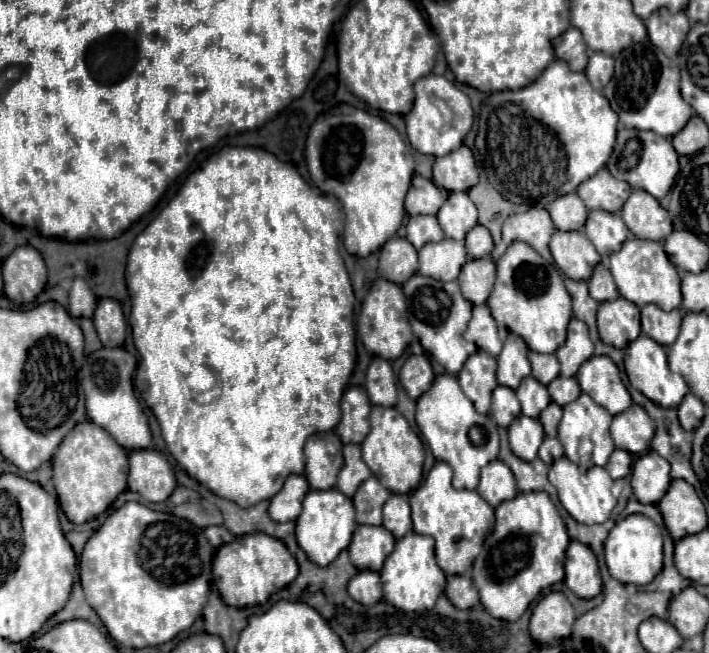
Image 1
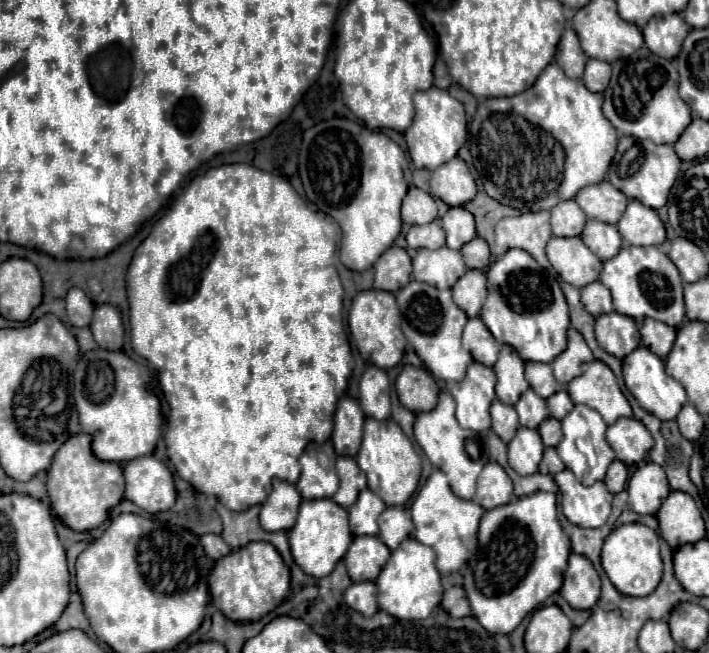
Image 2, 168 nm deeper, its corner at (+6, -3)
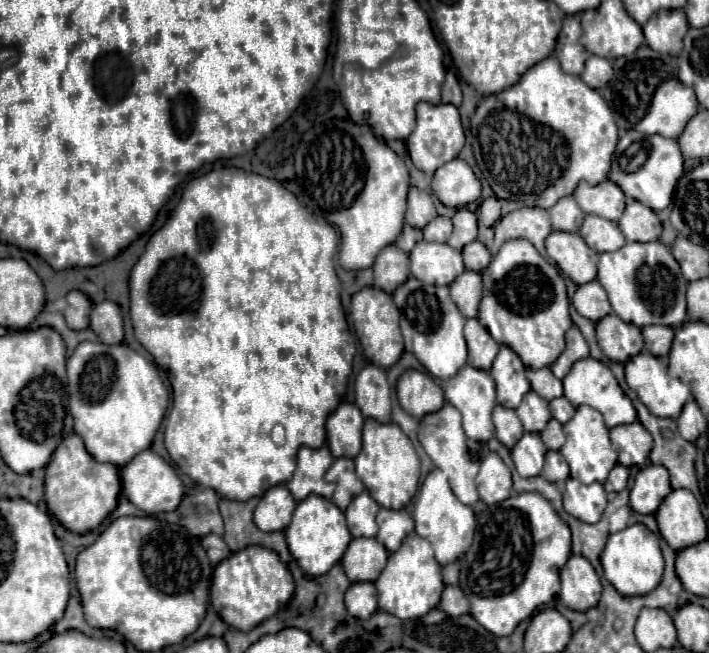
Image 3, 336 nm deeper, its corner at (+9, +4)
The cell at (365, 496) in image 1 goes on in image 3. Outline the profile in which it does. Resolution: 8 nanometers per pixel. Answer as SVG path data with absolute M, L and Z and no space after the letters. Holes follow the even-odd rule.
M364 491L352 499L352 505L348 505L348 509L344 511L348 517L348 529L350 529L352 537L376 537L378 509L380 509L380 505L370 497L368 491Z

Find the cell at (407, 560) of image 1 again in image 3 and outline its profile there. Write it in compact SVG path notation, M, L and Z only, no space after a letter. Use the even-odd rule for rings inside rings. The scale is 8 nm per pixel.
M410 533L398 551L388 555L388 563L382 569L380 577L374 581L378 589L378 607L400 619L416 619L434 609L440 603L440 593L444 589L440 565L434 559L432 547L426 539Z

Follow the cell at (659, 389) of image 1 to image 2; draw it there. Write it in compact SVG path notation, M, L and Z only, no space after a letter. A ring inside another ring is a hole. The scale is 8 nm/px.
M645 346L637 348L633 354L623 358L623 376L625 376L625 386L637 398L641 408L645 412L651 412L659 420L673 420L679 414L679 408L687 402L685 388L677 380L665 374L663 360Z

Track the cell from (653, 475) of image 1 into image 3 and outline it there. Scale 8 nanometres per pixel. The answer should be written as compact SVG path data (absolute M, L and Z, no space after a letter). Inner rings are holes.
M648 463L634 479L634 487L630 491L630 507L638 513L654 515L660 501L672 491L668 469L664 465Z

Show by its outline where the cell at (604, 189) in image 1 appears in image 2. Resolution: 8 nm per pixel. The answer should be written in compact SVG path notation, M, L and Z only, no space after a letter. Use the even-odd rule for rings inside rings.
M611 182L583 188L583 192L575 196L575 202L579 204L579 208L583 208L589 218L603 220L607 224L617 224L619 216L623 216L627 208L627 198L623 196L623 192L611 186Z

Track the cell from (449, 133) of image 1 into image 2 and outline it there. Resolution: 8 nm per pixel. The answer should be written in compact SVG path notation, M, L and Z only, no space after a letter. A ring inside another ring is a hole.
M429 88L425 92L417 92L413 96L415 102L415 120L405 132L407 148L411 154L411 160L417 168L435 170L439 164L445 164L447 160L455 158L459 148L467 140L467 120L463 106L449 96L449 92L439 88Z

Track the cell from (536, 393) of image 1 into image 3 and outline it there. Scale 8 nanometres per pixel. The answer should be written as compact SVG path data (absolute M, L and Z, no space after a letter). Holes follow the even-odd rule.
M528 391L528 397L524 397L516 413L524 425L524 431L532 431L532 433L540 433L540 429L544 429L544 425L550 419L548 403L532 391Z

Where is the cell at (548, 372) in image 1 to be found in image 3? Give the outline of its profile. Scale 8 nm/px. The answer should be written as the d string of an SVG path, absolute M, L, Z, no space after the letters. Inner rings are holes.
M528 367L528 381L532 385L532 391L536 391L546 401L562 395L562 381L554 377L550 367L542 367L542 369L530 369Z

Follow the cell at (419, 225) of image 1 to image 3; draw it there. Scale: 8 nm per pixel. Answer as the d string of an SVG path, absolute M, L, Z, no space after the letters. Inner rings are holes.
M436 217L426 227L422 227L422 233L424 233L426 241L444 243L452 233L452 221L448 217Z

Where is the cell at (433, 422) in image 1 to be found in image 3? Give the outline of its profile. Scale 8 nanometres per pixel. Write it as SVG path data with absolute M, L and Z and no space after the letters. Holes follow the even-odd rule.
M444 403L444 407L436 413L424 415L418 427L418 439L424 447L424 451L430 455L432 463L444 471L444 475L450 481L452 491L456 493L456 497L460 501L464 501L464 505L474 505L478 501L478 491L476 491L476 473L480 469L480 457L478 457L478 443L468 443L468 437L462 429L462 421L460 421L460 411L450 405Z

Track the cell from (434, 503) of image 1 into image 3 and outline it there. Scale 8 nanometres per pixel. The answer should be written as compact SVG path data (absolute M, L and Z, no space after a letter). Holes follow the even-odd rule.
M432 469L428 473L428 477L424 479L424 483L420 485L412 517L416 523L416 533L432 543L436 561L440 565L460 559L472 545L472 537L474 537L474 529L476 529L474 509L454 497L454 493L448 485L448 479L440 469Z

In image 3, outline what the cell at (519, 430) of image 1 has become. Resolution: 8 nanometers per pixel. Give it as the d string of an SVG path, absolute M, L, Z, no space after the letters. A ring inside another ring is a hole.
M528 431L510 449L510 455L512 455L512 461L516 465L516 471L522 477L540 475L542 463L544 463L544 453L546 453L546 445L542 443L540 435L538 433L528 433Z

